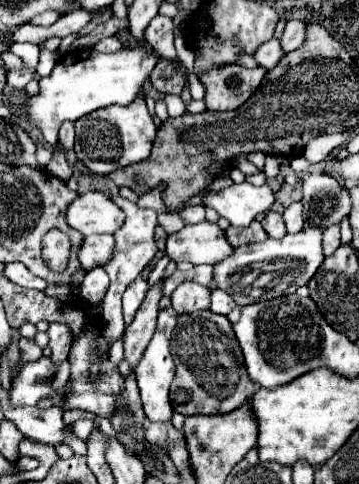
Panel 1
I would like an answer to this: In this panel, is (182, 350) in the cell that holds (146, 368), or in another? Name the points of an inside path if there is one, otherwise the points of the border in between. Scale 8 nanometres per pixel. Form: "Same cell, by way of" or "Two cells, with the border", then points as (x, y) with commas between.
Two cells, with the border (174, 411), (170, 400), (170, 388), (173, 379), (176, 375), (176, 365), (170, 350), (170, 342), (172, 339), (173, 331), (177, 326), (178, 315)

